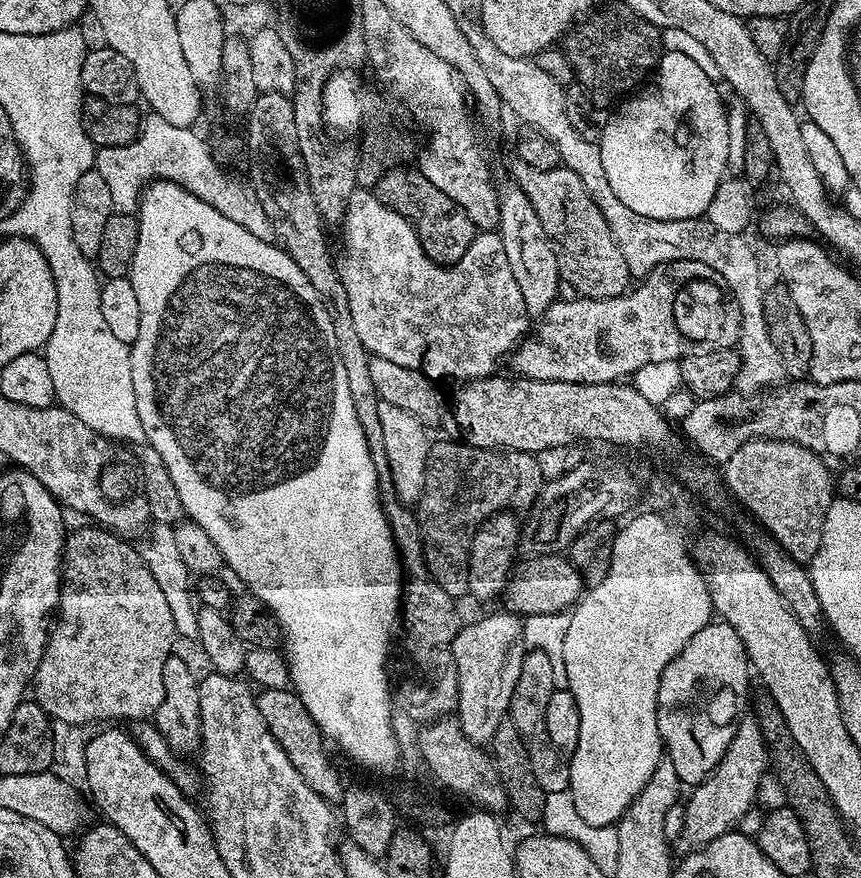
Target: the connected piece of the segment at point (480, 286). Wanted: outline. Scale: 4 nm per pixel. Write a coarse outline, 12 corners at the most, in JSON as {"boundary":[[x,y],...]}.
{"boundary":[[372,190],[338,271],[372,356],[493,375],[529,331],[499,231],[435,264]]}

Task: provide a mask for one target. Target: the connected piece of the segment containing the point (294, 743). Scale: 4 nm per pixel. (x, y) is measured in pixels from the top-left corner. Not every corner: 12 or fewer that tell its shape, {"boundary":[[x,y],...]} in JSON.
{"boundary":[[288,686],[256,701],[306,786],[339,801],[326,737]]}

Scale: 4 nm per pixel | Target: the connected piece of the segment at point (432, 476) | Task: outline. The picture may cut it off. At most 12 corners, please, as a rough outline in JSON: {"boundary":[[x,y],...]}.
{"boundary":[[433,439],[418,501],[434,582],[467,597],[470,542],[531,509],[535,455]]}

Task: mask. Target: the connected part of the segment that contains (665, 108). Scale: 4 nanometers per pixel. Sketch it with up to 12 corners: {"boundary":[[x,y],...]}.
{"boundary":[[683,54],[600,128],[634,214],[695,220],[727,173],[726,100]]}

